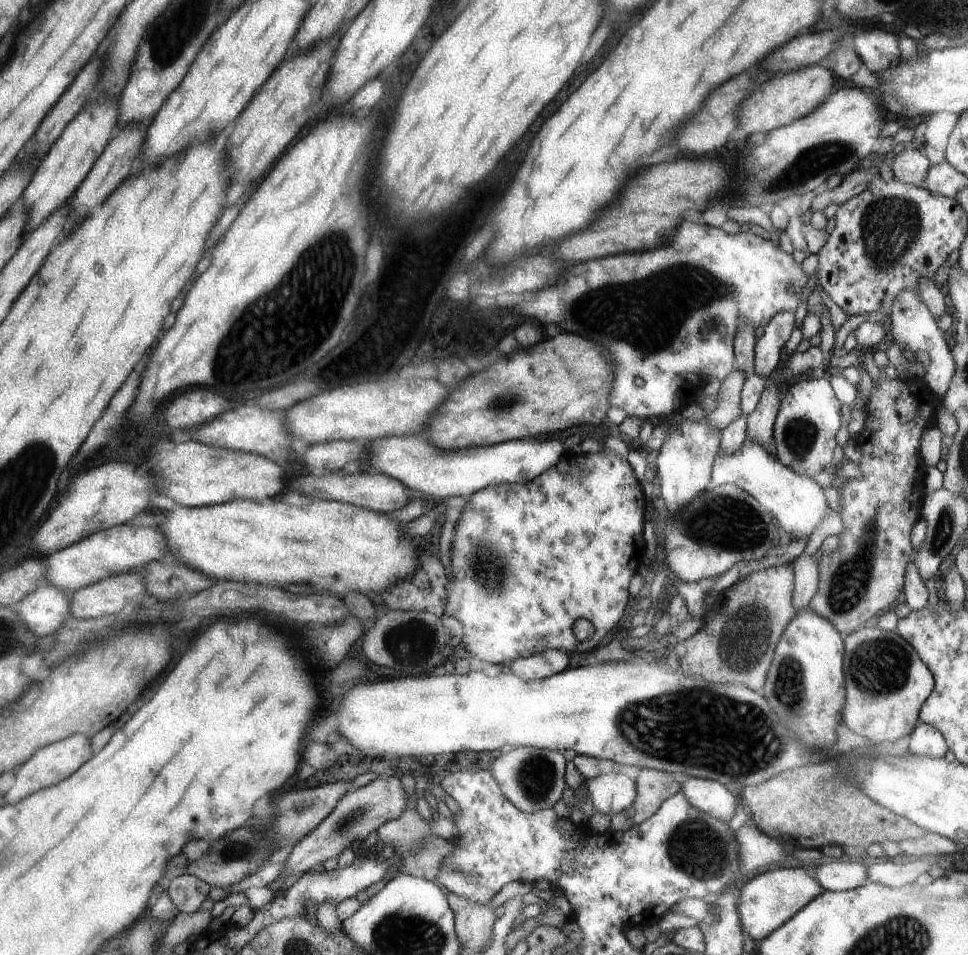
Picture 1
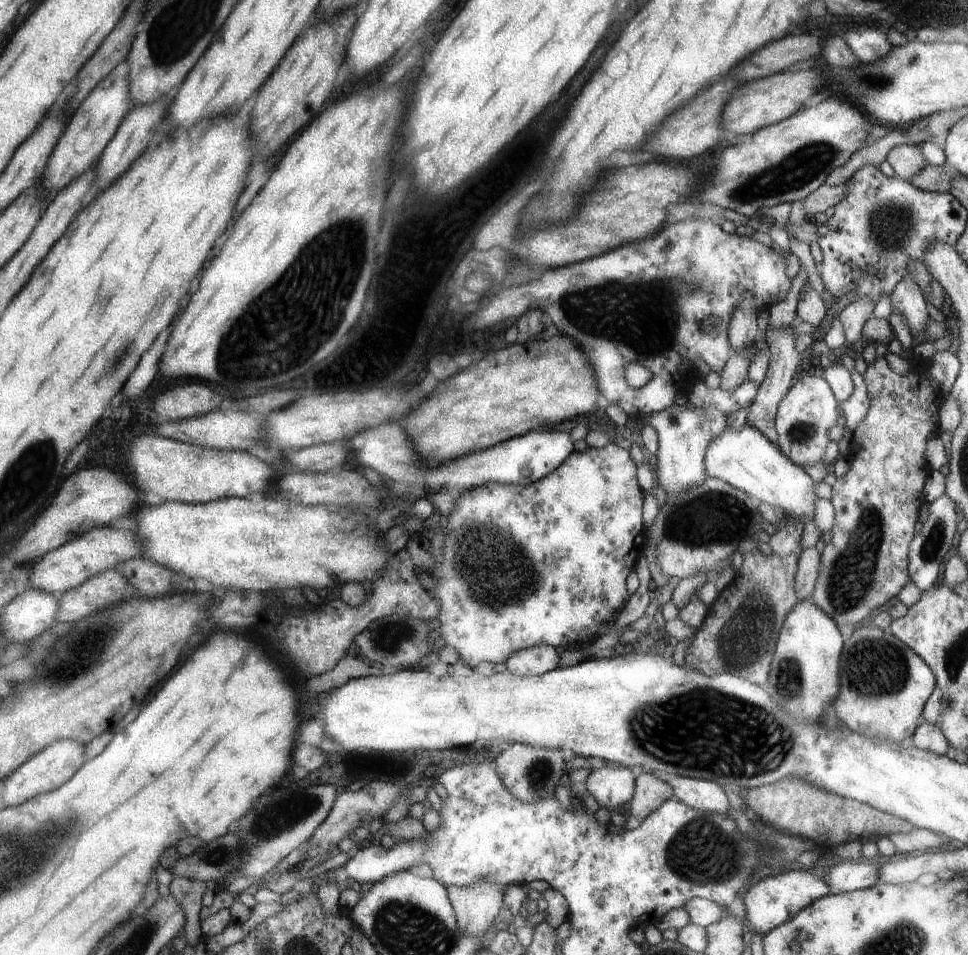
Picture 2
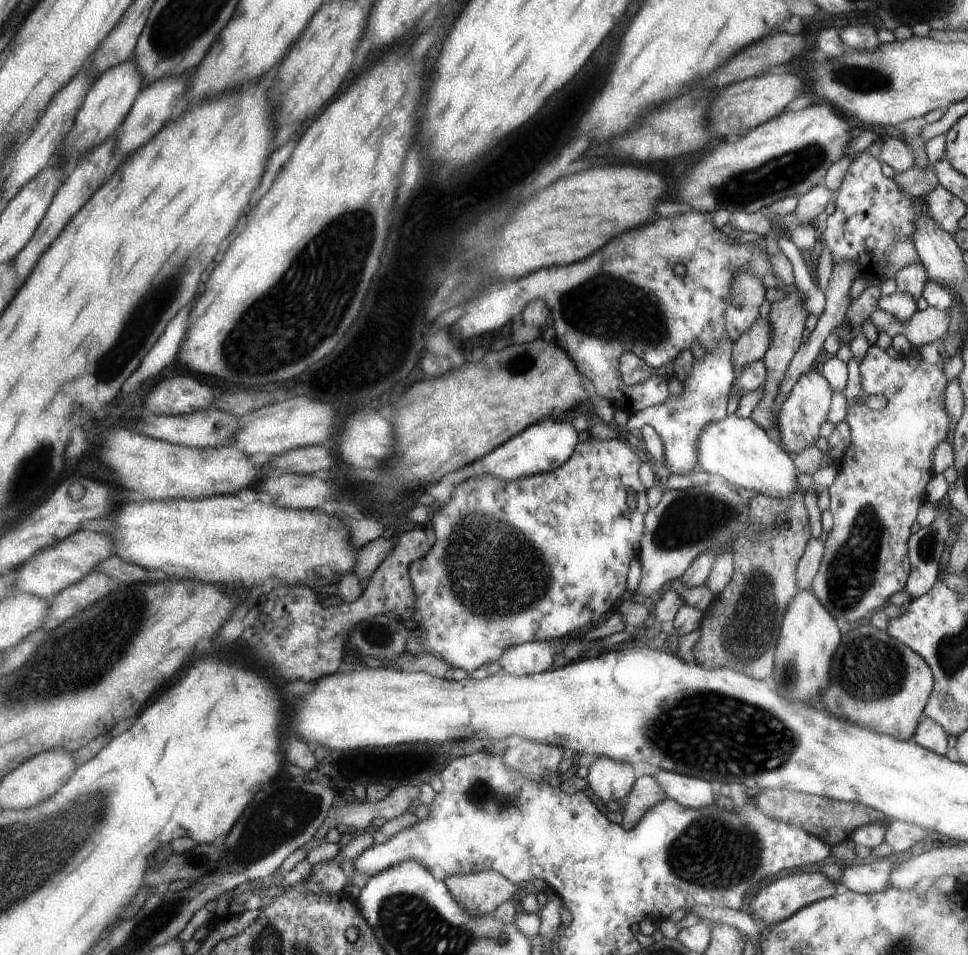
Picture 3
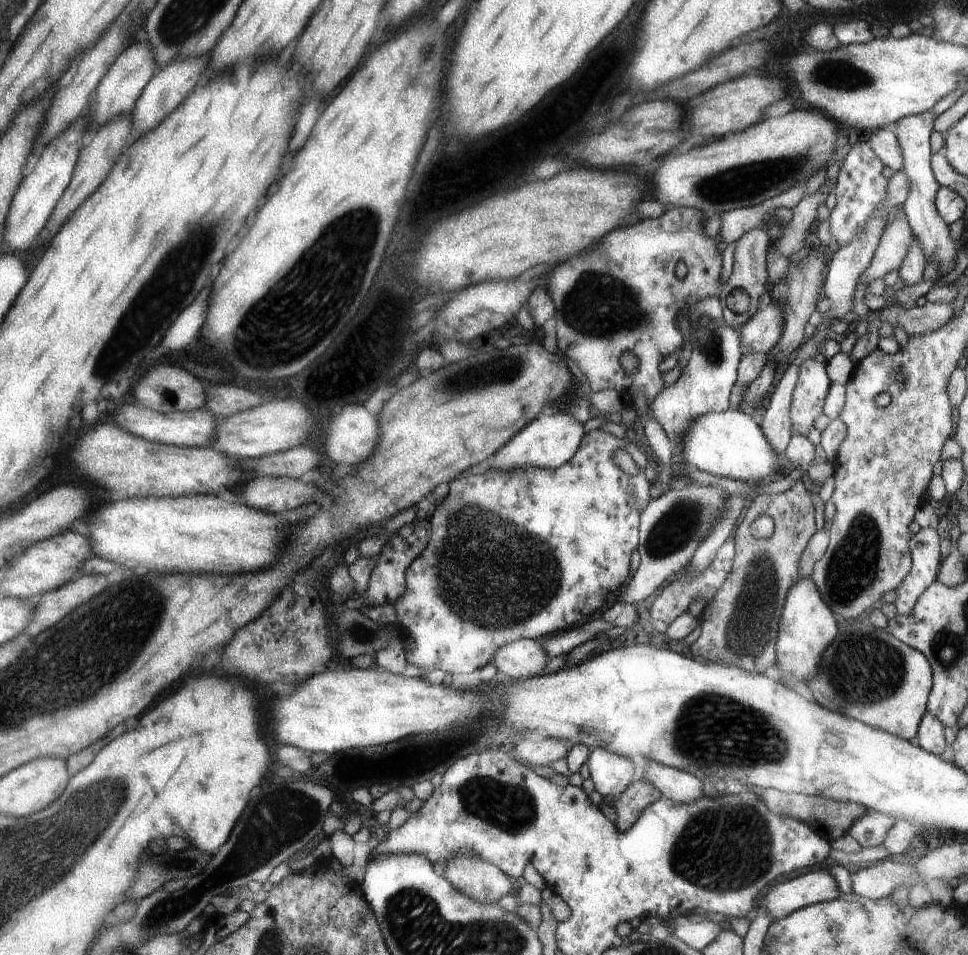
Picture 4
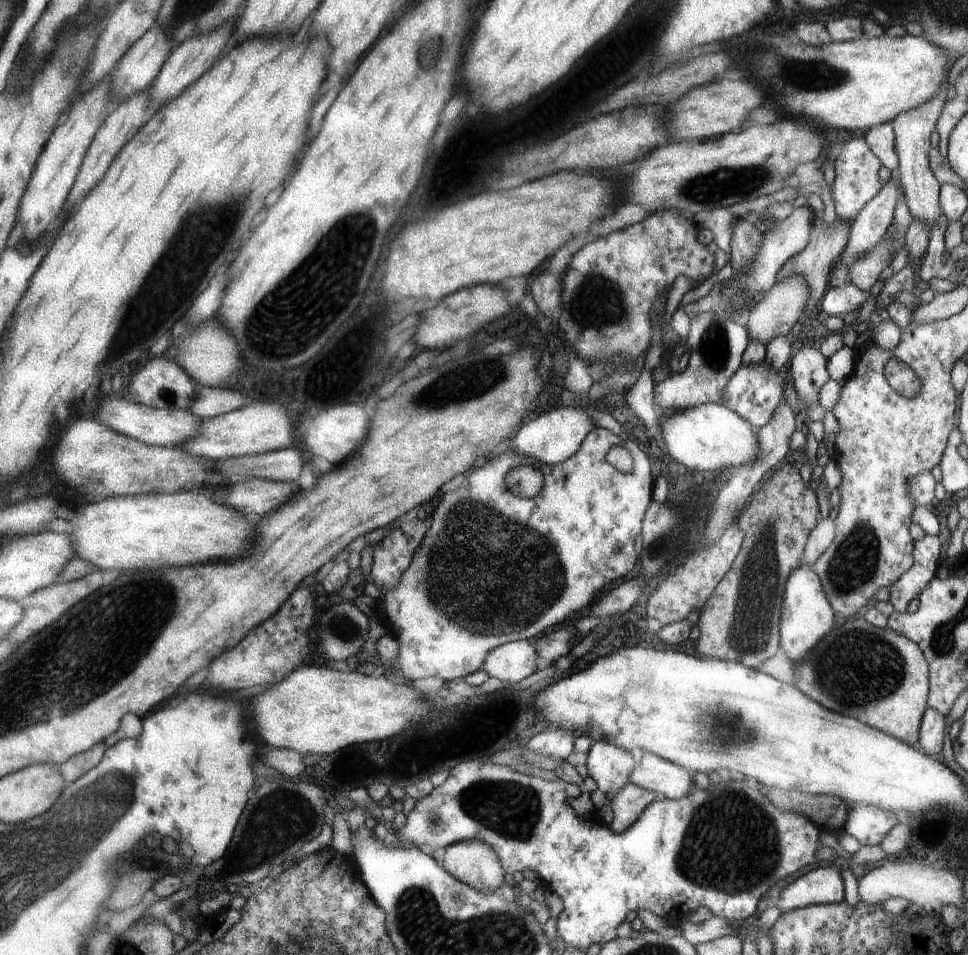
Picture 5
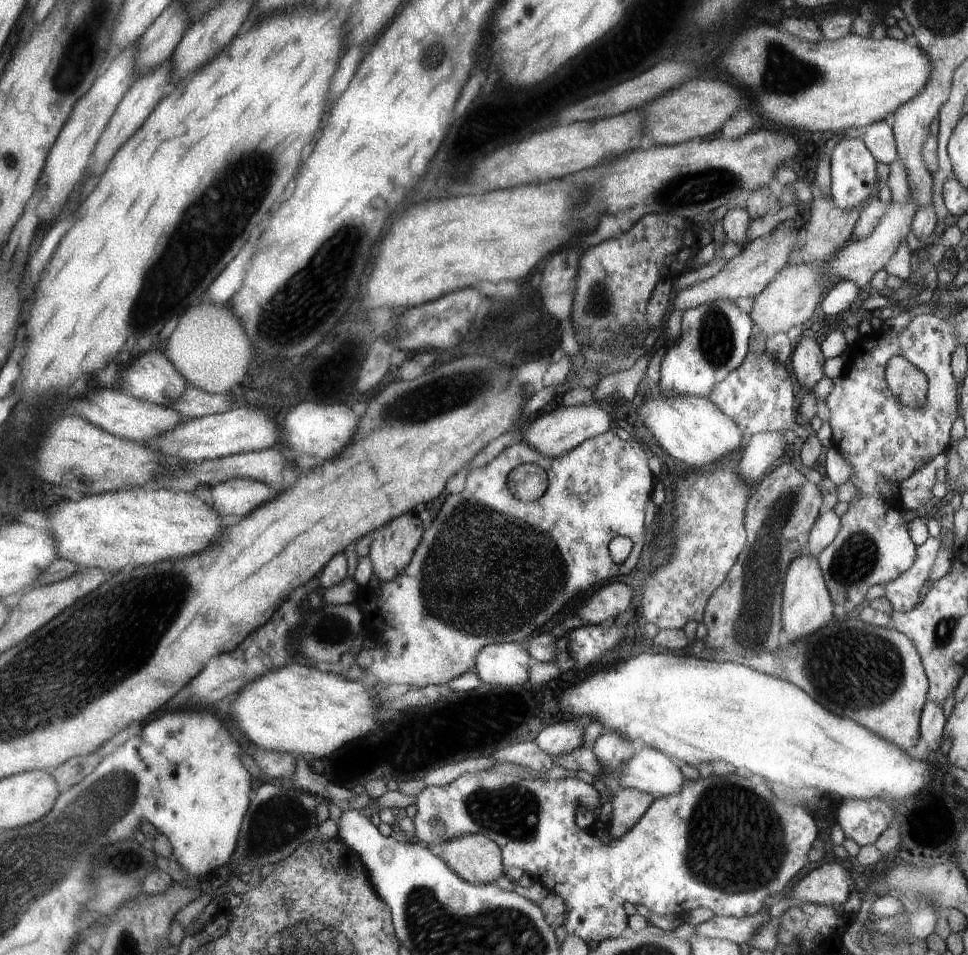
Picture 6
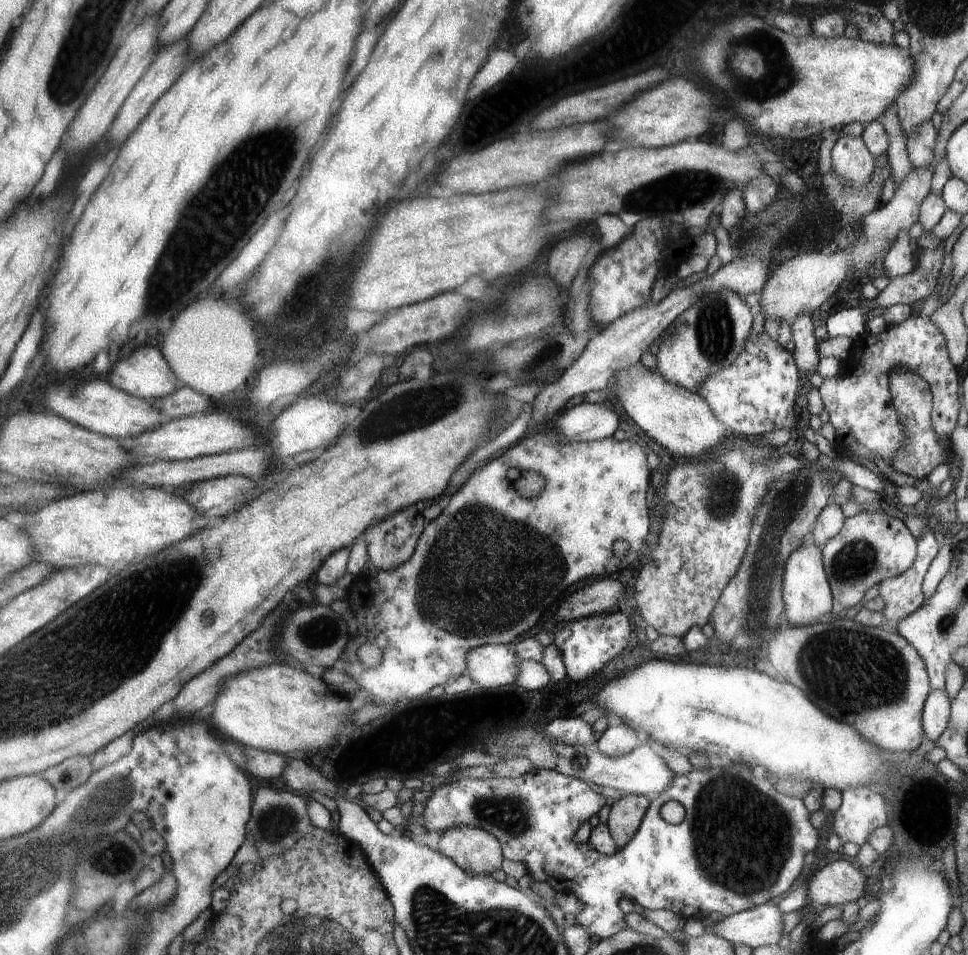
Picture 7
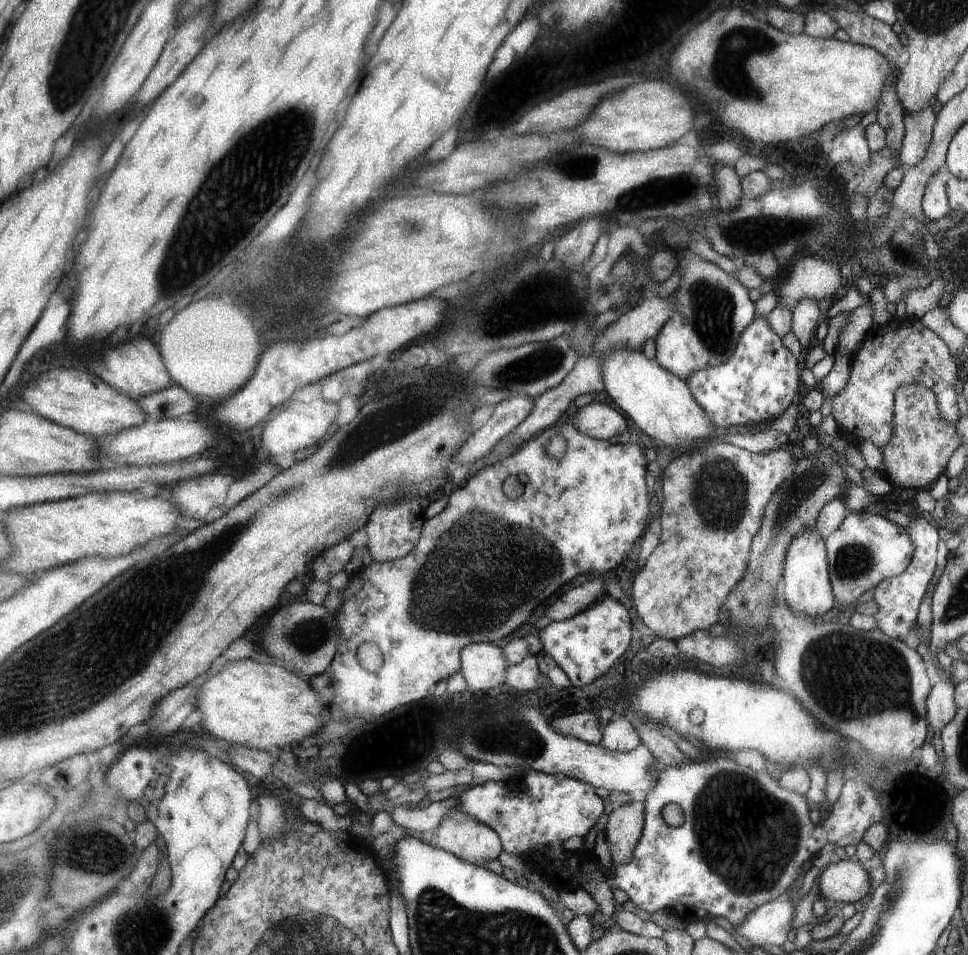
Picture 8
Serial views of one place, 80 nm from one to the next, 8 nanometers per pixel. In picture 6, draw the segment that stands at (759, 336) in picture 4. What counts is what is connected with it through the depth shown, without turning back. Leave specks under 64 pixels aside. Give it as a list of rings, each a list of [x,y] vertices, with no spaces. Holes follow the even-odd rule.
[[[908,190],[907,201],[903,205],[892,202],[889,211],[877,222],[868,236],[842,247],[823,265],[785,264],[784,268],[764,287],[764,290],[754,297],[752,310],[748,316],[755,332],[767,338],[776,333],[788,333],[790,328],[807,321],[813,315],[813,310],[822,296],[837,280],[853,282],[864,292],[876,272],[884,269],[899,244],[906,240],[916,210]]]

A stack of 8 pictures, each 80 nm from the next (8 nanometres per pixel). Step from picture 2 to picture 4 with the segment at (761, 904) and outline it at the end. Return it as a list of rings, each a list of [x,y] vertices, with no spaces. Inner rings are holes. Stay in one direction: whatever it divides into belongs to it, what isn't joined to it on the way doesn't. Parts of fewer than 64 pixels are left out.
[[[822,867],[819,871],[811,870],[811,872],[807,872],[807,874],[801,874],[801,876],[789,878],[789,880],[781,882],[781,884],[773,886],[773,888],[765,894],[760,911],[767,912],[773,920],[778,920],[779,918],[784,918],[791,914],[791,912],[797,911],[805,906],[818,902],[829,902],[835,900],[840,894],[841,893],[833,876],[829,874],[827,867]]]

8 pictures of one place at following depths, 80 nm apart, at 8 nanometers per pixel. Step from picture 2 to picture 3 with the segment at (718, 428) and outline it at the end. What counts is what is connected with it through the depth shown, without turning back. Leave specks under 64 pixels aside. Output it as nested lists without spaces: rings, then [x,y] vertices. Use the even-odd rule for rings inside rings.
[[[725,334],[717,346],[717,353],[707,350],[702,358],[693,358],[692,368],[687,377],[681,381],[682,392],[679,396],[669,394],[665,403],[655,404],[645,408],[644,411],[631,413],[628,416],[626,429],[641,429],[649,425],[655,429],[663,442],[663,467],[668,474],[683,474],[696,470],[697,466],[697,440],[700,439],[701,428],[709,420],[721,420],[726,416],[728,395],[736,378],[736,362],[733,357],[733,340]]]

